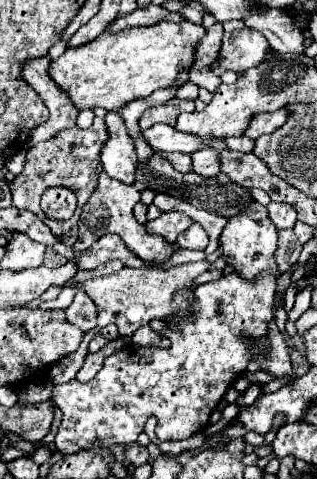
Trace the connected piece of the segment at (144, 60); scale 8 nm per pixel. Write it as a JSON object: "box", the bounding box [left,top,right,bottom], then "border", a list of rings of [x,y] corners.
{"box":[50,21,206,111],"border":[[[160,21],[148,27],[126,27],[120,33],[102,33],[88,45],[68,47],[62,57],[50,63],[50,77],[70,95],[72,103],[80,111],[92,109],[92,107],[104,107],[108,111],[116,111],[128,101],[148,97],[152,91],[162,87],[172,87],[178,81],[180,67],[190,71],[194,63],[194,51],[198,43],[204,39],[204,35],[206,35],[206,29],[192,21],[182,21],[182,23]]]}

